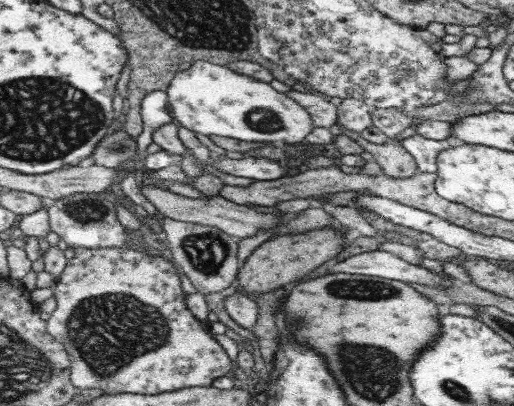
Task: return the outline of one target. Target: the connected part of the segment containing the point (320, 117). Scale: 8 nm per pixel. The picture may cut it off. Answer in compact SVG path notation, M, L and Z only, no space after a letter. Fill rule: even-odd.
M292 89L284 94L296 101L310 115L312 127L330 128L336 123L336 106L321 94L317 96L314 92L302 93Z

